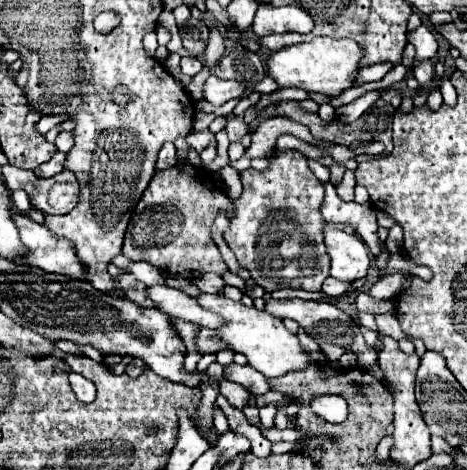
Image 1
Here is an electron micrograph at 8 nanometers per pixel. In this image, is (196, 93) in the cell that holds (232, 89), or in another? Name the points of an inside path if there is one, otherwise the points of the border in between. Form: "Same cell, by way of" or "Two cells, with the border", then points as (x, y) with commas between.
Two cells, with the border (204, 99), (204, 90), (202, 90), (202, 86), (204, 86), (204, 82), (206, 82), (208, 76), (210, 76), (212, 72)

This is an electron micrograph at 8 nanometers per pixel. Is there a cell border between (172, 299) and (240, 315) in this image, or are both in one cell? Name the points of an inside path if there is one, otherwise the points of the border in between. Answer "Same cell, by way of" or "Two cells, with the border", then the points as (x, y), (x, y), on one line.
Two cells, with the border (195, 298), (203, 309), (213, 312), (223, 319), (223, 324), (215, 329)

